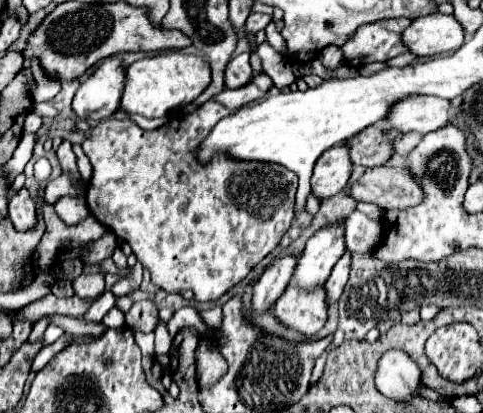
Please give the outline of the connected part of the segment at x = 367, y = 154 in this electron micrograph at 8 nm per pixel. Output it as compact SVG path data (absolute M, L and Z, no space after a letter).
M377 123L359 133L359 137L351 137L347 143L351 145L351 159L361 167L381 167L387 165L393 157L393 141L383 133L387 131L385 123Z

